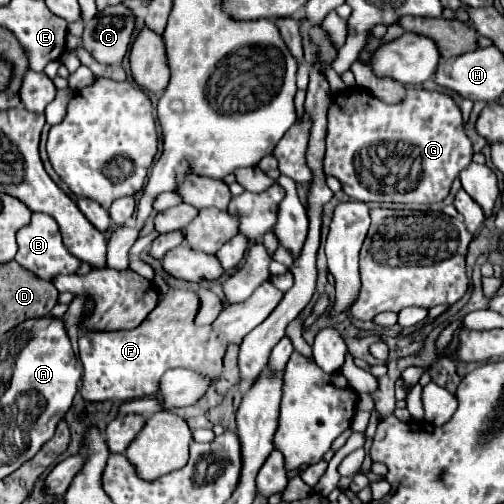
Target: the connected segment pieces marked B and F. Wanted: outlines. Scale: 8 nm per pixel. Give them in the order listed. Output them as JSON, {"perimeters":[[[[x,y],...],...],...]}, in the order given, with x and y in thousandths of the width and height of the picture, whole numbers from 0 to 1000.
{"perimeters":[[[[67,425],[63,440],[56,448],[48,448],[48,456],[40,456],[32,520],[40,520],[40,528],[48,528],[52,536],[71,540],[71,548],[79,548],[87,556],[103,556],[103,548],[119,544],[119,540],[147,544],[155,536],[155,528],[159,528],[159,516],[151,508],[143,508],[131,496],[131,488],[123,484],[115,444],[95,425]]],[[[337,575],[290,627],[290,635],[266,655],[171,655],[167,663],[159,663],[155,698],[167,726],[159,770],[163,790],[175,798],[258,798],[286,786],[306,786],[313,778],[321,742],[337,730],[405,734],[405,742],[421,742],[421,754],[429,754],[440,738],[448,687],[429,671],[417,647],[385,643],[393,607],[397,599],[389,579]]]]}

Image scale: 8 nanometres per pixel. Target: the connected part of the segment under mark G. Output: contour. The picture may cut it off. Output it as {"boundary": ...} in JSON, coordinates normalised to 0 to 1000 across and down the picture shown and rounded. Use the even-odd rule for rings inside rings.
{"boundary":[[[698,171],[663,190],[651,210],[639,337],[671,353],[679,377],[702,397],[800,407],[873,401],[909,341],[937,321],[937,306],[917,222],[889,187],[810,175],[790,206],[770,206]]]}

